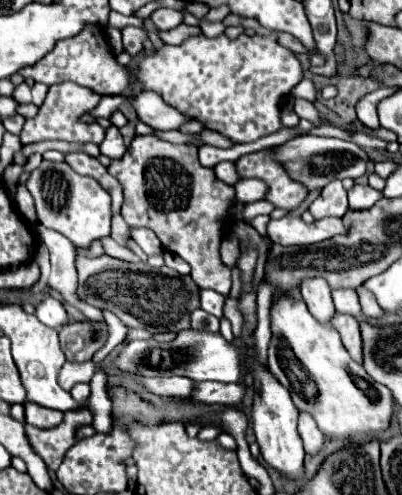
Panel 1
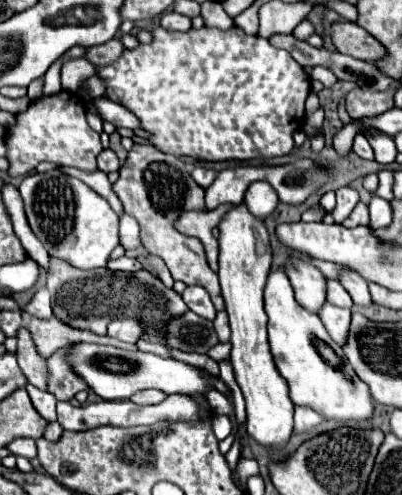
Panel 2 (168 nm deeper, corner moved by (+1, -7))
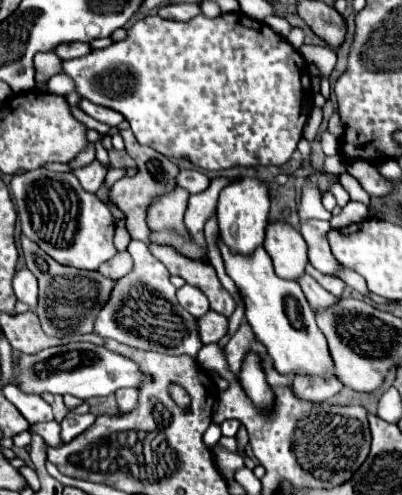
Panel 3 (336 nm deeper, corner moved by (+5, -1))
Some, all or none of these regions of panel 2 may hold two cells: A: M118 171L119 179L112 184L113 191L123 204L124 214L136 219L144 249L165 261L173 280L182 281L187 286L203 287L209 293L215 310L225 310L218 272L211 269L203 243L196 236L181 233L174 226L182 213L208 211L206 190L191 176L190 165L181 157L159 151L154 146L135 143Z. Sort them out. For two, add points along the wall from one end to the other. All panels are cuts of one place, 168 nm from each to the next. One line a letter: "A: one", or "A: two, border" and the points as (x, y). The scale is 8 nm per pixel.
A: one

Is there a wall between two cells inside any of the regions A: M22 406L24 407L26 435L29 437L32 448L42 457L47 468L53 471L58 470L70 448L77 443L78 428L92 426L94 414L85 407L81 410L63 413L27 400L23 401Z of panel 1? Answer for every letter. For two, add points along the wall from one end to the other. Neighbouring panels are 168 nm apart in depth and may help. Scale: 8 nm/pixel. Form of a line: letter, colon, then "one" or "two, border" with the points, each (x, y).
A: two, border (64, 413), (61, 422), (53, 427), (43, 428), (31, 424), (25, 425)

